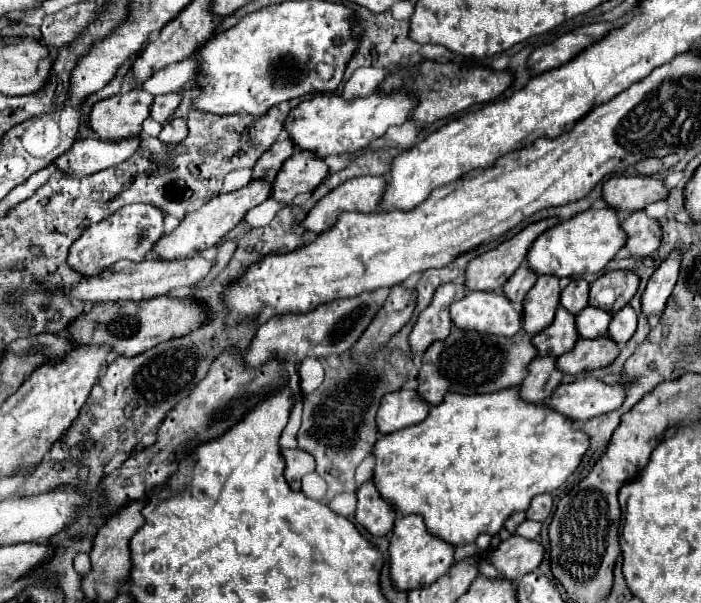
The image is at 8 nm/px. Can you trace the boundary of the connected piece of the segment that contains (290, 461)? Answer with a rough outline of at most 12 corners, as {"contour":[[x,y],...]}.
{"contour":[[301,448],[281,450],[285,480],[301,490],[301,478],[315,470],[315,460]]}

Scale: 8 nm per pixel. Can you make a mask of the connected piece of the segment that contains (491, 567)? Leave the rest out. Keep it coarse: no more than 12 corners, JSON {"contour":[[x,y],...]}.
{"contour":[[513,534],[483,556],[487,578],[519,580],[545,548]]}

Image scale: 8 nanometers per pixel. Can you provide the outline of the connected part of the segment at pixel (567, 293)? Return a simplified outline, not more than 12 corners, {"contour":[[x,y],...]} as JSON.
{"contour":[[573,278],[561,306],[579,314],[589,302],[589,282]]}

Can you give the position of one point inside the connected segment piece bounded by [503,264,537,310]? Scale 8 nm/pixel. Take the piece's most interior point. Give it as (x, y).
(517, 286)

